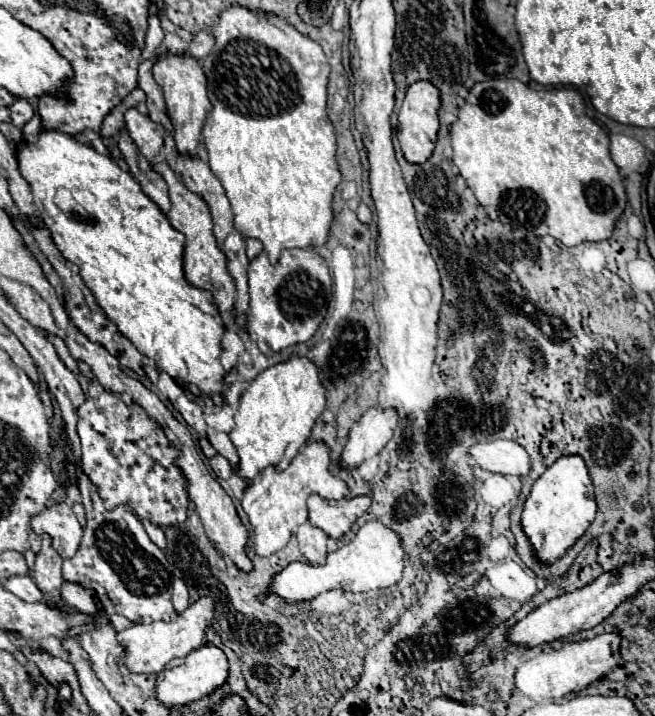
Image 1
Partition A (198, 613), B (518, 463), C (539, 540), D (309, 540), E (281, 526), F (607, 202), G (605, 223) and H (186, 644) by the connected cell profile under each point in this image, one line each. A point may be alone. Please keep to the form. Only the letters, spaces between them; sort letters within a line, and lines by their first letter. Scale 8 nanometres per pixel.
A H
B
C
D
E
F G

